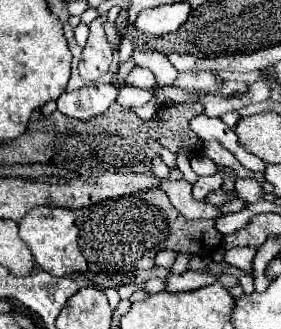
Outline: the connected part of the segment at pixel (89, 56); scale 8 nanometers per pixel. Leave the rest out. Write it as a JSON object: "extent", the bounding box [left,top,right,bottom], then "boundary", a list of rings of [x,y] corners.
{"extent":[79,16,113,82],"boundary":[[[105,16],[93,20],[89,40],[87,40],[87,44],[81,52],[79,74],[85,82],[97,82],[99,78],[105,78],[109,74],[113,50],[107,42],[107,36],[105,36],[105,30],[103,30],[105,20],[107,20]]]}

